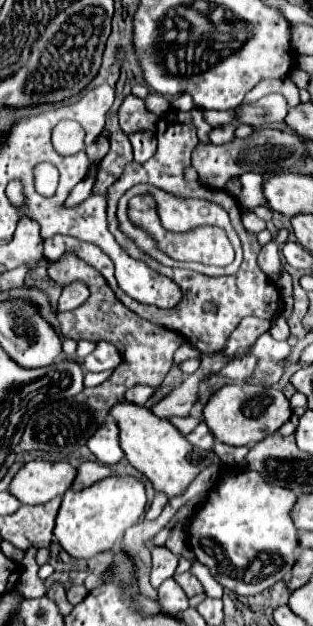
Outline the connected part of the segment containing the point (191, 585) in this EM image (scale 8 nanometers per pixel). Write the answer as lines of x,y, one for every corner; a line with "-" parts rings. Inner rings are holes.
186,571
186,573
182,573
182,575
174,575
174,581
184,589
184,593
186,593
188,597
192,597
192,595
196,595
196,593
202,593
200,581
198,581
190,571

